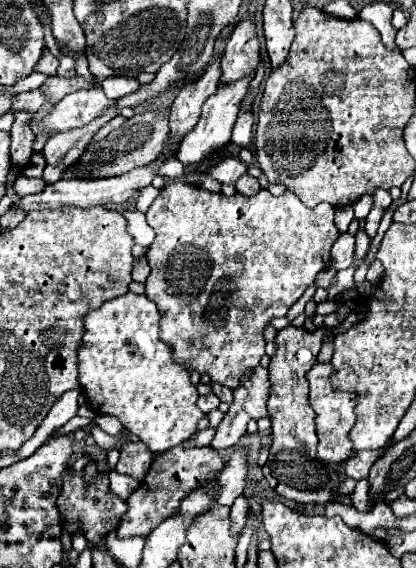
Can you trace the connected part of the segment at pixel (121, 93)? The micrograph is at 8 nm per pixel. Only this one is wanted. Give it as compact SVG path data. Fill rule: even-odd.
M110 76L110 78L106 78L106 80L102 82L104 94L106 94L108 98L114 98L114 100L124 98L124 96L136 92L138 88L140 88L138 80L136 80L136 78L128 78L128 76Z

